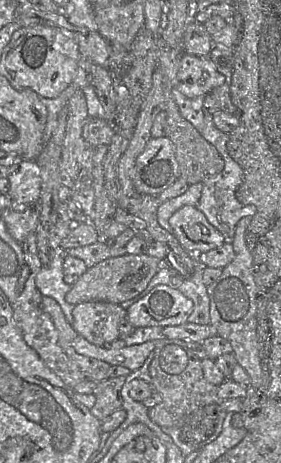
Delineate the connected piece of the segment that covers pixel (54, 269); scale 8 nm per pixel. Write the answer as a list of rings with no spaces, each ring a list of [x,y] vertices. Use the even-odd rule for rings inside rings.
[[[63,249],[51,250],[51,260],[48,265],[43,265],[36,275],[35,284],[43,296],[53,298],[61,307],[66,320],[72,325],[72,310],[74,305],[66,301],[66,294],[72,285],[63,280],[63,262],[66,252]]]

